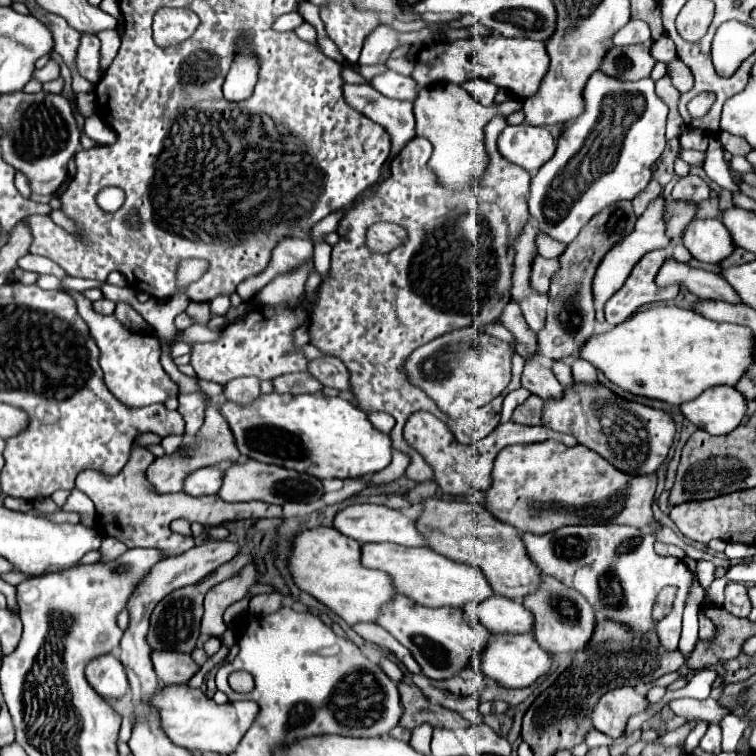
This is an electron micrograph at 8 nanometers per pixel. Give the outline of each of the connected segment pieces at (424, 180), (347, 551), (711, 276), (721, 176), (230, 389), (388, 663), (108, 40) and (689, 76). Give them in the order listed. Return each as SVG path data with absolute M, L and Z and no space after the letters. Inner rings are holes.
M495 117L485 127L485 147L489 149L491 167L489 173L477 182L465 199L477 199L477 211L471 215L447 215L447 199L463 199L466 189L459 193L449 193L435 183L433 173L427 167L431 157L431 143L423 137L411 139L405 149L391 161L391 175L373 187L373 193L359 203L353 203L345 209L343 219L339 221L339 241L331 253L331 279L323 283L315 293L313 317L311 317L311 343L325 351L327 355L339 357L349 373L351 373L351 391L359 399L359 407L363 411L385 411L395 417L395 427L389 433L393 439L393 449L401 449L411 455L411 465L405 475L413 481L429 481L429 473L433 467L419 455L419 451L411 449L403 439L403 425L415 411L429 411L439 417L443 413L437 403L419 387L413 387L407 373L405 361L407 357L421 345L457 331L461 327L479 327L485 329L489 323L497 323L505 305L511 301L511 285L513 285L513 263L511 263L511 237L513 231L523 229L527 221L531 221L531 213L527 207L527 183L531 175L523 171L519 165L507 161L499 149L497 139L501 131L507 127L505 117ZM375 223L397 223L407 231L405 243L391 249L389 253L369 251L365 245L365 233Z
M317 527L299 533L295 537L289 569L299 589L327 605L349 625L375 623L383 605L387 605L393 597L401 595L393 585L389 573L363 567L361 545L355 539L345 537L331 527Z
M675 257L665 259L665 263L661 265L661 269L655 277L655 283L657 283L657 287L667 287L673 283L687 287L699 299L741 303L737 291L733 291L731 285L721 275L691 267L689 263L681 263Z
M713 133L709 137L709 149L707 149L707 159L703 163L703 169L707 173L707 177L711 181L715 181L721 189L729 189L729 191L739 191L737 183L733 181L727 163L723 159L723 147L719 143L719 133Z
M241 377L237 381L229 381L223 385L223 397L225 401L235 401L235 403L253 403L255 397L259 397L259 379L255 377Z
M381 657L381 661L379 661L379 665L381 665L381 669L397 683L397 681L401 681L403 679L403 673L401 673L401 669L391 661L391 659L387 659L387 657Z
M105 31L105 33L97 33L97 37L101 39L101 73L111 65L111 61L115 59L119 45L121 45L121 37L117 37L117 31Z
M675 59L673 63L667 65L667 69L669 69L669 73L671 73L673 85L675 85L681 93L693 89L693 73L691 73L691 69L689 69L683 61Z

